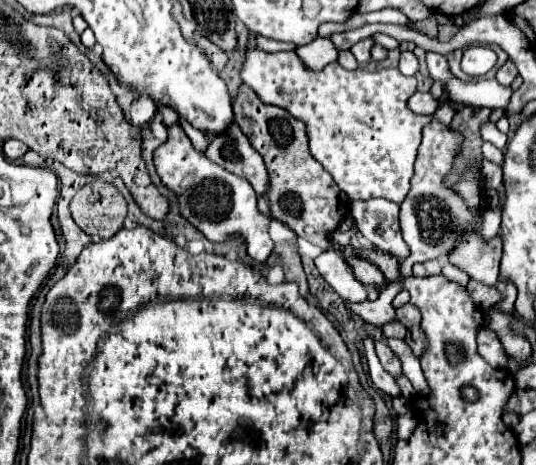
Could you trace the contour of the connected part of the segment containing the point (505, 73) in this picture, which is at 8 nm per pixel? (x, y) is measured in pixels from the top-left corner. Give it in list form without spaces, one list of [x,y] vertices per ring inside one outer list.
[[[507,61],[495,75],[495,79],[501,83],[501,85],[511,85],[511,81],[517,77],[517,67],[513,61]]]

